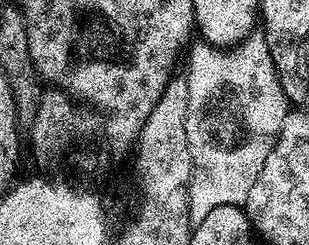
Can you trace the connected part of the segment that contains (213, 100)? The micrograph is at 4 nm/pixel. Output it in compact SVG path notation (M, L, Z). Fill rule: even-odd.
M252 31L231 47L217 47L203 39L197 42L186 53L190 91L186 143L192 160L188 218L193 226L214 207L243 206L290 112L289 94L276 73L263 32Z

